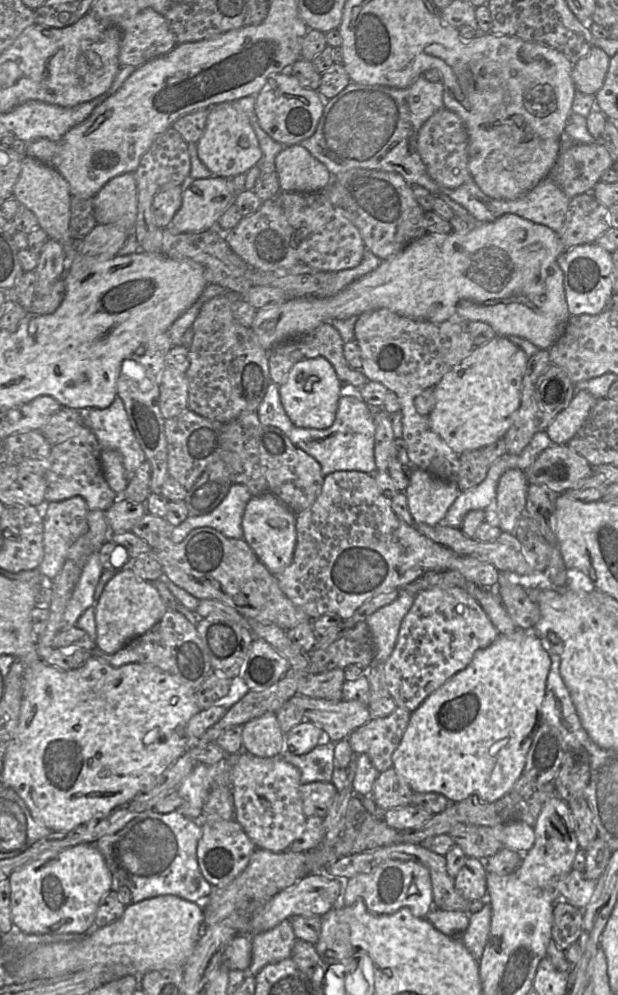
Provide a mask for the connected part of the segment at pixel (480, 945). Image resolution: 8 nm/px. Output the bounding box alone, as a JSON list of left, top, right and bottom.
[461,892,491,963]

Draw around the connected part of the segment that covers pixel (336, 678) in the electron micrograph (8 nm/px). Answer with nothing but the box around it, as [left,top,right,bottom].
[297,669,345,701]

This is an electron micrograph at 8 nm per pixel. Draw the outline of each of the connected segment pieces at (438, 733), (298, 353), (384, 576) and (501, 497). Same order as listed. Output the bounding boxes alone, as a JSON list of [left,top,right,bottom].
[[392,629,551,803],[268,322,368,390],[275,471,459,620],[490,469,528,533]]

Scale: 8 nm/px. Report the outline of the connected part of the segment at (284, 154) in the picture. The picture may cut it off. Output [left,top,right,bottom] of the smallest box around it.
[275,144,333,192]

